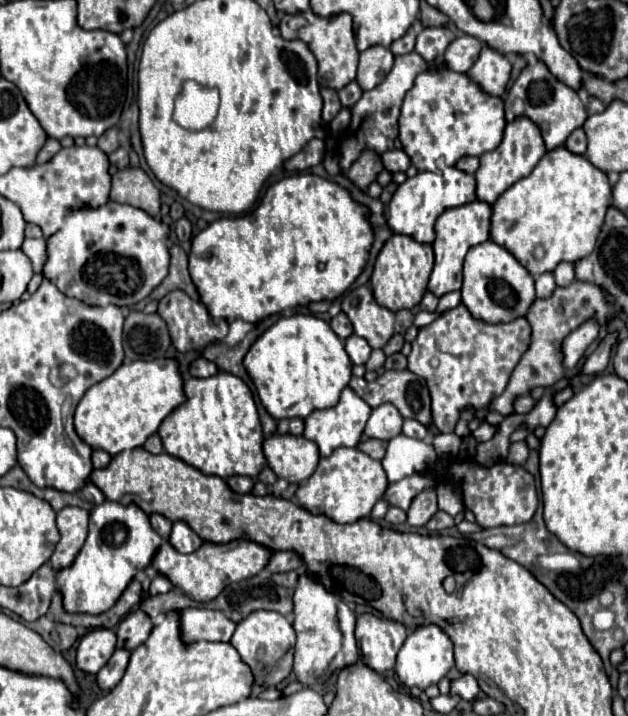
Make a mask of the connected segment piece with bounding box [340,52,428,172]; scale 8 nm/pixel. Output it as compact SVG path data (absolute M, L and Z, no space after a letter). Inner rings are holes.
M416 52L396 56L394 66L392 66L390 74L384 78L384 82L378 84L372 90L366 90L362 94L362 98L352 106L352 124L350 124L348 134L346 134L346 138L340 146L340 168L342 168L342 172L346 172L350 168L352 160L356 160L356 156L360 156L360 152L364 148L372 148L378 154L394 148L394 140L396 140L396 132L398 132L396 124L398 124L398 114L400 114L400 100L404 98L408 88L412 88L414 78L420 72L424 72L424 68L428 68L428 64Z

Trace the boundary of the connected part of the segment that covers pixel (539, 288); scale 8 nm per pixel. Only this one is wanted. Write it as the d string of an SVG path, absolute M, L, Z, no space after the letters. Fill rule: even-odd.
M550 272L536 278L536 296L538 298L548 298L554 292L554 288L556 288L556 282Z

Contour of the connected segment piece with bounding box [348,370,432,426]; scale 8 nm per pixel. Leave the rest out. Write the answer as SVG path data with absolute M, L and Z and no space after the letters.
M386 370L382 376L378 376L376 380L368 382L364 378L356 378L352 376L350 384L348 384L370 408L378 408L380 404L384 402L390 402L398 408L398 412L404 416L404 418L414 418L418 420L420 424L428 426L432 422L432 416L430 416L430 394L428 394L428 386L426 386L426 380L412 374L410 370Z

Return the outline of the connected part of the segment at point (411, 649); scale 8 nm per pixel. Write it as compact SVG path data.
M424 626L424 628L416 628L404 642L404 646L398 652L396 658L396 674L400 678L400 682L408 688L418 686L420 690L426 690L432 684L438 684L448 670L454 666L454 656L452 656L452 640L448 640L448 636L444 632L440 632L440 628L436 626Z

